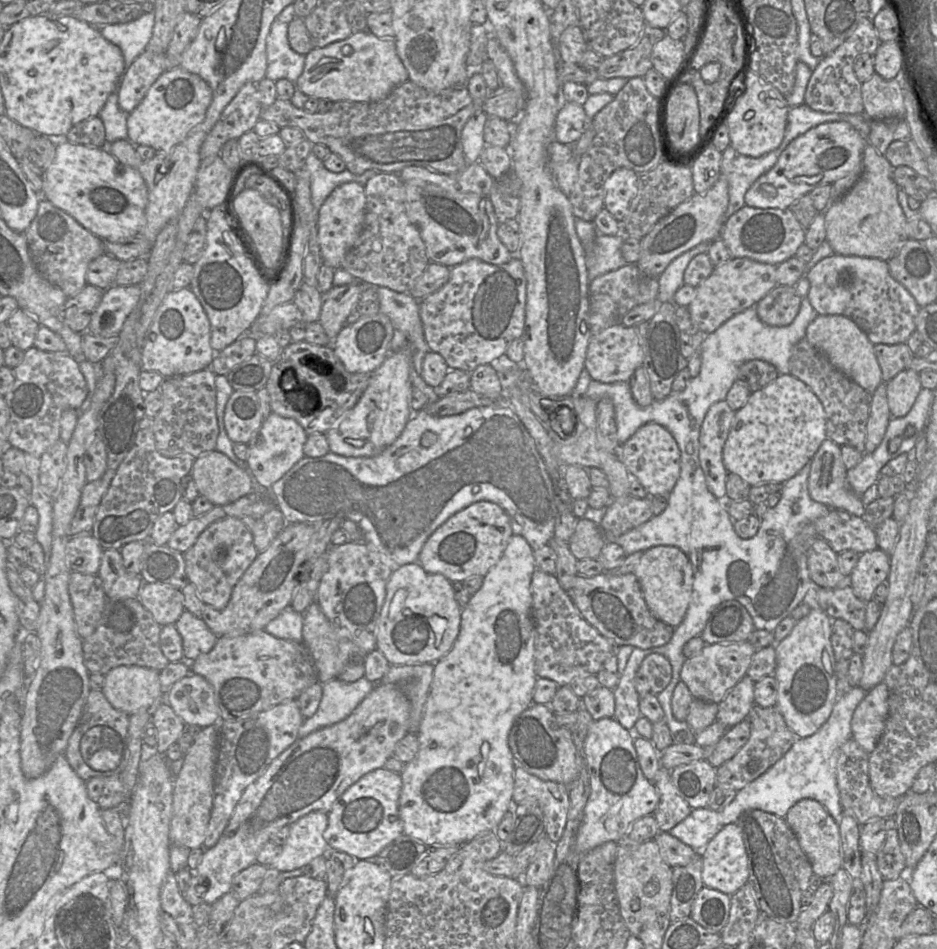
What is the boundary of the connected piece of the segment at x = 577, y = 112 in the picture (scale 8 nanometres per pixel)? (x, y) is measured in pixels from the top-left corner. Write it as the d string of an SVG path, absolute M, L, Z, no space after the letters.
M567 102L557 114L554 139L562 144L573 145L582 136L587 125L583 105Z

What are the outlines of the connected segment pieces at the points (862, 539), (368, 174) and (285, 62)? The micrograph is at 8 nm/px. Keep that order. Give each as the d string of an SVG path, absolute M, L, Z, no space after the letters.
M831 509L829 513L815 521L818 537L825 540L836 552L854 551L863 554L878 549L875 529L868 525L862 517L857 517L843 510Z
M312 151L306 158L304 169L310 176L311 200L316 211L319 211L323 202L336 187L348 182L357 182L365 186L366 182L375 174L384 173L367 170L361 175L355 175L347 169L334 173L327 170L323 161L318 159Z
M294 5L286 6L273 21L266 40L265 77L274 82L288 79L295 83L304 70L305 56L295 52L288 41L288 25L295 17Z

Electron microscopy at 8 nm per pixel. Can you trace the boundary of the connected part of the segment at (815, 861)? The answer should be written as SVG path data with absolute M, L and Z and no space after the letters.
M803 798L796 802L784 817L808 857L813 874L821 878L832 877L842 867L842 847L839 825L817 800Z

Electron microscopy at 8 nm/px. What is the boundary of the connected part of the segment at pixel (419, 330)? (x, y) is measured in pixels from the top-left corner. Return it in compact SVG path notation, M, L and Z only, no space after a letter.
M377 287L376 293L378 295L379 312L389 317L394 328L393 338L389 344L389 353L397 352L405 347L410 348L410 380L412 386L427 396L428 403L435 402L440 397L436 394L434 388L423 380L421 375L423 358L430 350L424 337L423 326L419 315L419 301L409 293L396 292L386 287Z

